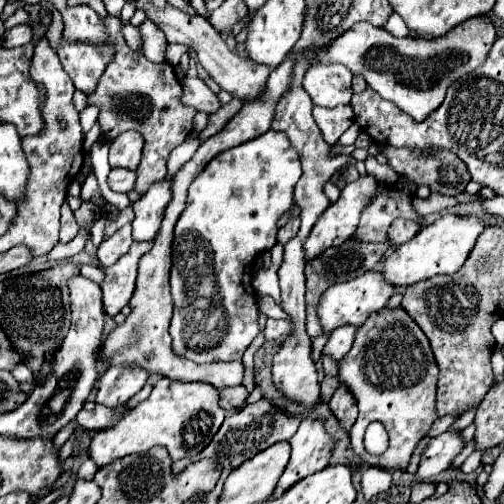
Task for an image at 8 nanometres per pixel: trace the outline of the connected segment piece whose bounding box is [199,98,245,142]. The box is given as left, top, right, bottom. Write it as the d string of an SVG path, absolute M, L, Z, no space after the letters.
M233 98L229 104L221 106L215 114L209 114L209 124L207 124L207 128L199 134L199 140L203 142L203 140L207 140L209 136L213 136L213 134L217 134L219 130L223 130L223 126L241 110L243 104L245 104L245 102L243 102L241 98Z

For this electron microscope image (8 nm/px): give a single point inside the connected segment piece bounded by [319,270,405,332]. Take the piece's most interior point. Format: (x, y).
(350, 302)

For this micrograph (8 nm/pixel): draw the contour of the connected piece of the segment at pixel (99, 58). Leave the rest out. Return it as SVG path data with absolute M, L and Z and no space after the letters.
M61 40L57 54L75 88L85 94L95 90L95 84L111 58L111 50L99 50L97 46L91 46L87 42L71 44L67 40Z

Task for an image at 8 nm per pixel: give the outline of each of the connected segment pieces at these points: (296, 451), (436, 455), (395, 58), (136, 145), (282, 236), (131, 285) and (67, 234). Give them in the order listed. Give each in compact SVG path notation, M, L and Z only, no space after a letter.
M305 418L289 442L291 460L273 492L277 496L281 496L287 486L293 486L307 474L323 470L329 464L335 448L335 438L327 432L325 422L319 418Z
M447 430L443 434L431 438L427 450L421 456L417 480L423 482L423 480L439 474L447 466L451 466L451 462L463 450L463 446L465 446L465 442L461 436L461 430Z
M471 18L463 26L455 26L443 38L397 38L385 28L375 28L369 22L357 22L351 30L331 40L327 46L311 48L305 52L307 62L313 64L343 64L353 76L363 76L367 84L385 100L393 102L399 110L409 110L415 120L425 120L445 98L451 82L465 74L475 72L487 60L493 42L499 38L499 26L487 18Z
M131 130L123 132L119 134L119 138L111 142L109 164L135 170L141 160L141 148L143 148L143 138L139 132L131 132Z
M291 216L291 218L287 220L287 224L285 224L283 228L279 228L279 232L277 232L277 242L279 242L279 244L287 244L287 242L297 234L297 230L299 230L299 218L297 218L297 216Z
M153 240L133 242L131 250L125 256L121 256L113 266L105 268L105 280L101 284L101 290L103 290L103 306L109 316L119 314L121 308L129 304L131 294L135 292L139 258L145 252L149 252L151 246L153 246Z
M65 204L61 208L61 242L71 242L75 238L77 230L79 230L79 226L75 222L75 216L73 216L69 204Z

